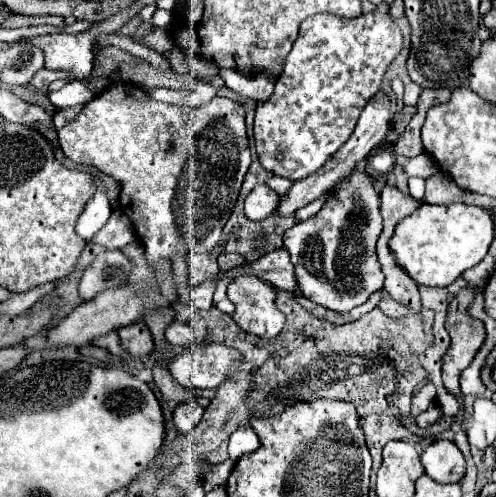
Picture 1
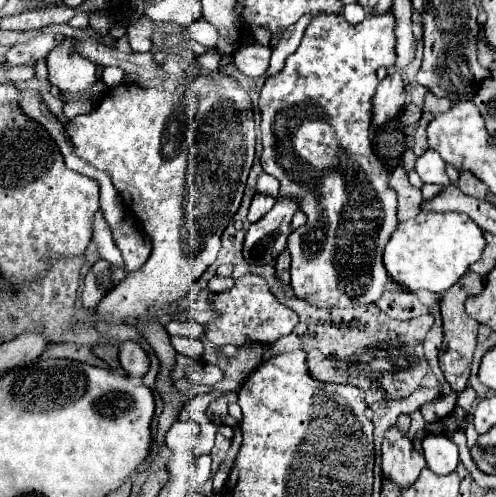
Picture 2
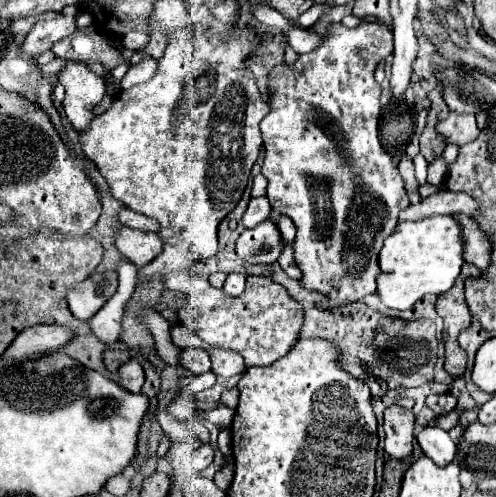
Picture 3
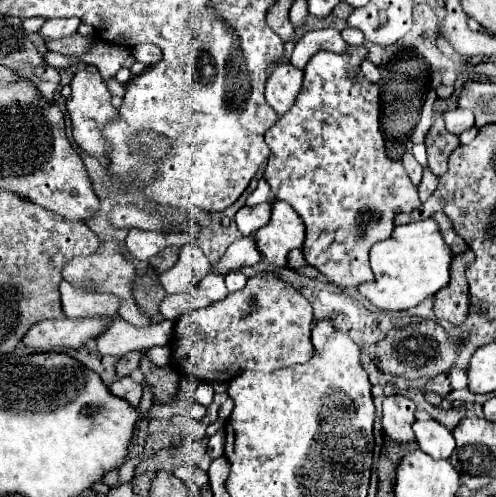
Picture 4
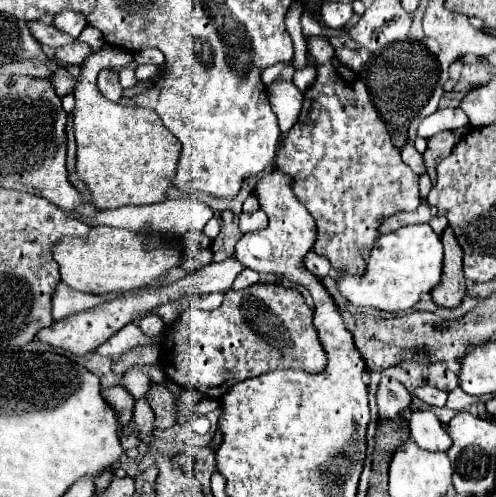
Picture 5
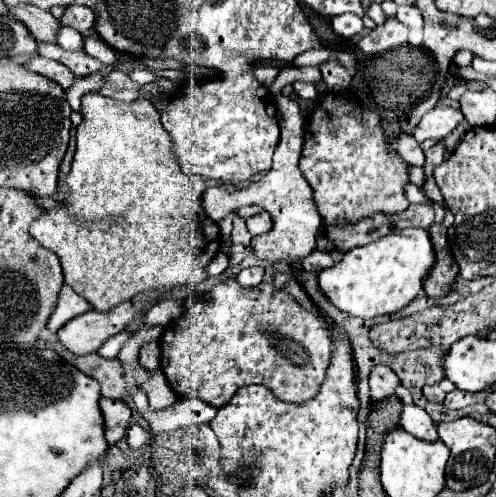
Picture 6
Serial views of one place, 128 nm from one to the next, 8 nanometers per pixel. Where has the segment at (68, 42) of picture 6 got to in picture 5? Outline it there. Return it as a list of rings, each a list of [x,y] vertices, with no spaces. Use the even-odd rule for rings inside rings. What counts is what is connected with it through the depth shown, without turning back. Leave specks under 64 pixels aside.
[[[74,40],[74,42],[68,44],[68,46],[56,48],[56,58],[58,58],[58,62],[62,62],[64,66],[66,66],[66,64],[76,64],[76,66],[80,66],[80,64],[84,62],[84,58],[90,56],[90,54],[92,54],[90,46],[84,44],[84,42],[80,42],[80,40]]]

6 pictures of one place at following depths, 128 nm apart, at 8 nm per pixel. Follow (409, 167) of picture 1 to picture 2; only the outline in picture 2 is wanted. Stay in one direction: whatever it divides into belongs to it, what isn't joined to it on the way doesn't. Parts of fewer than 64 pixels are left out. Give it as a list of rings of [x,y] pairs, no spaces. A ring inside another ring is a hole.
[[[432,150],[424,152],[424,156],[420,156],[416,160],[414,170],[420,174],[424,184],[440,184],[440,186],[448,186],[450,184],[448,176],[446,176],[446,170],[444,170],[442,156],[438,156]]]

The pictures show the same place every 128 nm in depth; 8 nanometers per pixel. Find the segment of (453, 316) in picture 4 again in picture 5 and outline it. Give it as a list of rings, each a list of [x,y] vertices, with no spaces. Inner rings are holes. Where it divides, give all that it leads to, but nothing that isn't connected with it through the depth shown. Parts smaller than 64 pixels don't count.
[[[450,226],[440,238],[444,244],[444,268],[440,284],[432,290],[432,300],[444,308],[456,308],[466,292],[466,280],[462,274],[462,248],[456,244]]]

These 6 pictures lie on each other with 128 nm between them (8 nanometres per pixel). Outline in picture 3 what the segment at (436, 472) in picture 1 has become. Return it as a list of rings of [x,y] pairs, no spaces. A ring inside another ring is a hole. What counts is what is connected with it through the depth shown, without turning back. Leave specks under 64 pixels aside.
[[[424,426],[416,436],[422,452],[432,458],[434,464],[446,466],[456,456],[456,444],[450,434],[438,426]]]

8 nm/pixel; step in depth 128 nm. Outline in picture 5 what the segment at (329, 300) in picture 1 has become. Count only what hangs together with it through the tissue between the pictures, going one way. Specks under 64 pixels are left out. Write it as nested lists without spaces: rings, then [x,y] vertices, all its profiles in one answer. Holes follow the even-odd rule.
[[[320,36],[310,38],[308,50],[318,62],[318,76],[304,94],[300,120],[278,146],[276,166],[294,178],[296,198],[300,198],[318,224],[318,238],[312,250],[320,256],[326,256],[336,272],[346,270],[360,274],[364,272],[364,260],[378,238],[378,226],[396,212],[418,208],[418,176],[402,162],[400,150],[394,148],[390,132],[384,120],[378,116],[364,82],[334,58],[334,48],[328,44],[328,40]]]

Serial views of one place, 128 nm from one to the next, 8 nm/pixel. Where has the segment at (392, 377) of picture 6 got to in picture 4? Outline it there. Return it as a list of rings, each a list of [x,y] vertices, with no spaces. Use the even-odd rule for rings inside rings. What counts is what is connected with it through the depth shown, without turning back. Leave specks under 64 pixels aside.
[[[388,396],[384,400],[384,432],[394,442],[410,442],[414,440],[412,422],[414,422],[414,402],[406,396]]]

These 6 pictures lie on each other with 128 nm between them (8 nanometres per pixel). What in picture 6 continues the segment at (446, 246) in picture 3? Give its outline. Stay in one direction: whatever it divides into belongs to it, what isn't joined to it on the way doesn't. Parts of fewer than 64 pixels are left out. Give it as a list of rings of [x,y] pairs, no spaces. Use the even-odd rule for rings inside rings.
[[[406,228],[380,240],[352,248],[332,268],[318,272],[322,294],[342,312],[356,318],[378,318],[394,314],[410,304],[422,290],[422,278],[434,264],[434,248],[424,228]]]

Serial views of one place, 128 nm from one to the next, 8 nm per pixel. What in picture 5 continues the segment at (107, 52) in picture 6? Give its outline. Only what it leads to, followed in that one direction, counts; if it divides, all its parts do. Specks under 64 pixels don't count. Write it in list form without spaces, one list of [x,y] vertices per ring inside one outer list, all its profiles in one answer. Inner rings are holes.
[[[86,26],[84,32],[78,36],[78,40],[86,42],[92,48],[92,52],[98,52],[106,44],[104,38],[102,38],[102,32],[98,28],[94,28],[94,26]]]

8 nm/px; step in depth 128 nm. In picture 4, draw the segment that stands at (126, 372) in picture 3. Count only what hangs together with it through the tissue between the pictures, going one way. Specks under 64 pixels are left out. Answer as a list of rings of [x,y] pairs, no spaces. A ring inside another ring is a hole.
[[[124,376],[124,378],[116,380],[114,384],[108,386],[108,390],[110,390],[114,396],[124,398],[132,408],[136,408],[138,402],[140,402],[140,398],[142,398],[142,386],[136,384],[130,376]]]

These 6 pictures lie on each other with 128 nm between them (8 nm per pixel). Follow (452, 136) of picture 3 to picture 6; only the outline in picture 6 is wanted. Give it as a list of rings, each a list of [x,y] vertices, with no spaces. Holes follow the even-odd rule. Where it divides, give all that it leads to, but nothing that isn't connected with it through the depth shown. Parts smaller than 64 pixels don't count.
[[[434,108],[422,116],[412,136],[416,138],[416,142],[424,142],[426,138],[442,140],[448,132],[452,132],[458,126],[458,122],[462,122],[462,118],[464,116],[458,108]]]

